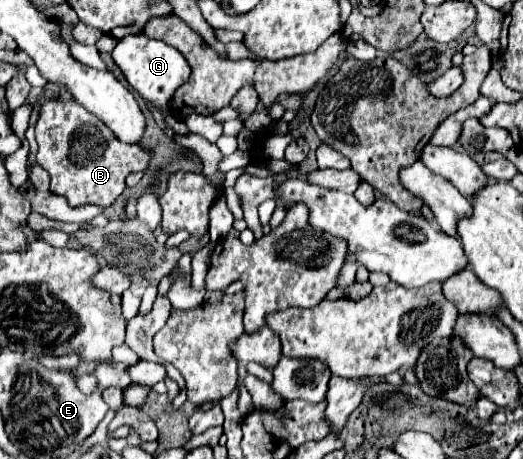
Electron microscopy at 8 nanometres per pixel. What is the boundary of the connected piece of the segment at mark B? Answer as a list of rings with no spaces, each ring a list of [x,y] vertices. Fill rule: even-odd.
[[[72,97],[44,101],[36,123],[38,165],[44,167],[52,179],[50,191],[64,195],[72,207],[98,205],[108,207],[124,191],[128,173],[146,171],[154,155],[138,143],[124,143],[92,113],[82,109]]]

